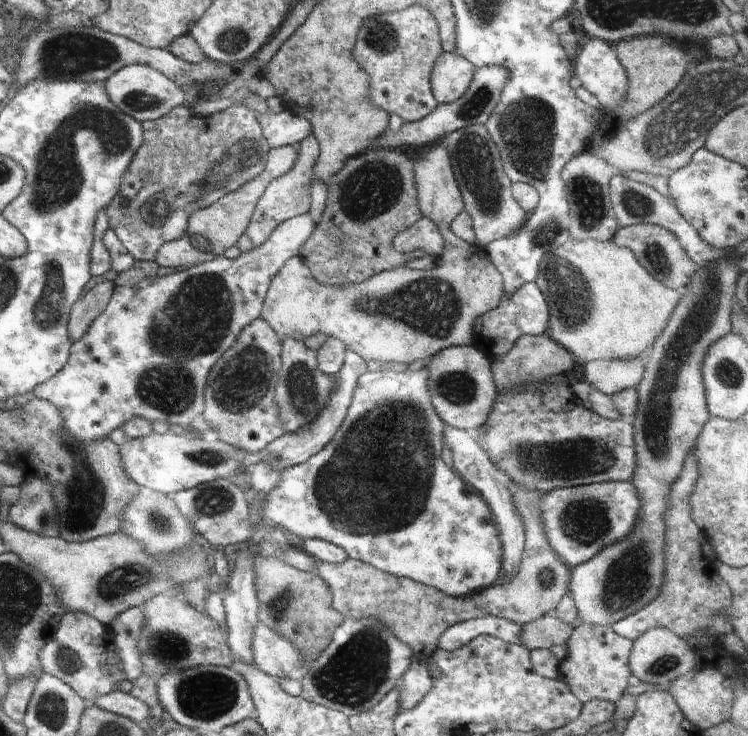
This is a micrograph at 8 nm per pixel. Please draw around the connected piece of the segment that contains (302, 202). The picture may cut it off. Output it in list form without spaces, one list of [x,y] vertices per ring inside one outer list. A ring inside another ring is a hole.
[[[314,136],[304,138],[297,146],[298,157],[296,164],[292,166],[287,174],[272,180],[266,186],[264,194],[260,196],[256,209],[250,218],[250,223],[246,228],[246,236],[254,246],[261,246],[268,241],[270,234],[282,223],[291,217],[309,213],[310,202],[310,184],[312,184],[313,169],[319,158],[319,146]]]

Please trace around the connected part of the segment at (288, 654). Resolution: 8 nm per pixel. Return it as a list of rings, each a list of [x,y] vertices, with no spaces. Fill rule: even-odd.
[[[262,624],[252,628],[252,660],[259,670],[270,677],[287,678],[292,670],[307,668],[300,660],[300,652],[286,638]]]

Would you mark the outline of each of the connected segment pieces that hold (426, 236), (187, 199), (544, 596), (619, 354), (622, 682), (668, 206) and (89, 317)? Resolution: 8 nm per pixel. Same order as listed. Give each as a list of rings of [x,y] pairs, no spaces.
[[[424,217],[410,226],[407,233],[402,235],[396,243],[403,251],[423,250],[426,255],[431,255],[435,259],[444,248],[444,240],[436,224]]]
[[[191,102],[176,106],[157,120],[140,122],[142,144],[136,150],[130,166],[120,176],[120,190],[116,190],[116,196],[112,196],[112,201],[106,206],[109,229],[114,230],[119,242],[136,261],[154,261],[160,246],[185,238],[188,218],[192,212],[239,190],[264,171],[271,147],[263,138],[258,115],[248,106],[231,106],[212,116],[194,116],[190,110]]]
[[[512,480],[506,483],[506,490],[512,494],[514,508],[518,510],[518,518],[524,526],[524,551],[518,574],[510,580],[504,577],[502,584],[494,584],[478,594],[464,598],[452,598],[444,592],[424,586],[414,580],[393,576],[382,572],[370,564],[349,558],[340,565],[316,562],[316,574],[328,584],[333,596],[333,608],[340,612],[344,619],[348,618],[378,618],[382,624],[396,634],[400,642],[412,648],[415,660],[427,663],[431,655],[438,649],[438,638],[444,634],[448,626],[471,619],[482,618],[485,615],[500,616],[505,620],[520,626],[531,622],[534,618],[549,614],[560,600],[569,593],[571,568],[569,568],[552,550],[548,544],[544,526],[540,522],[538,500],[542,494],[536,490],[526,490],[514,484]]]
[[[569,239],[564,245],[556,246],[542,258],[535,284],[548,306],[548,330],[545,334],[572,354],[578,367],[591,361],[624,362],[640,358],[662,333],[682,298],[682,294],[678,294],[682,292],[664,286],[648,274],[632,250],[616,246],[612,240]]]
[[[581,623],[573,628],[565,643],[568,653],[566,658],[559,662],[559,672],[569,691],[580,703],[588,702],[592,698],[616,702],[628,687],[628,656],[633,642],[616,634],[611,627]]]
[[[616,174],[611,180],[609,190],[614,215],[616,216],[617,225],[619,227],[647,223],[660,226],[661,228],[668,230],[668,232],[672,232],[680,242],[680,245],[682,246],[683,251],[686,252],[688,258],[690,258],[692,263],[697,267],[708,266],[708,262],[716,262],[716,260],[720,260],[722,256],[728,254],[728,249],[718,250],[718,248],[712,248],[710,244],[706,244],[706,242],[704,242],[696,233],[696,230],[682,218],[669,196],[659,194],[654,188],[651,188],[646,184],[632,181],[619,174]]]
[[[115,281],[100,282],[74,302],[67,325],[67,334],[71,343],[80,340],[88,331],[92,320],[102,314],[102,310],[106,308],[112,297],[115,286]]]

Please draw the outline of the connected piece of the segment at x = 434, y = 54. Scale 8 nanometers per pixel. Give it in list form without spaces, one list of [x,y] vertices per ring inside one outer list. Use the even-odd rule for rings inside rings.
[[[416,4],[406,10],[382,12],[360,26],[358,42],[352,48],[352,60],[368,74],[368,100],[386,114],[399,115],[405,122],[420,122],[438,108],[430,78],[440,54],[443,54],[438,22],[432,12]]]

